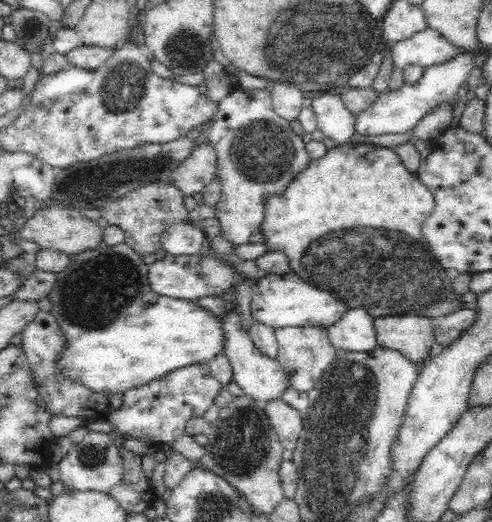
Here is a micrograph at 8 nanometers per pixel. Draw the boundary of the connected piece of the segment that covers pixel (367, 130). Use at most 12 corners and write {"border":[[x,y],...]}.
{"border":[[463,52],[355,114],[365,136],[409,132],[453,101],[475,67]]}

